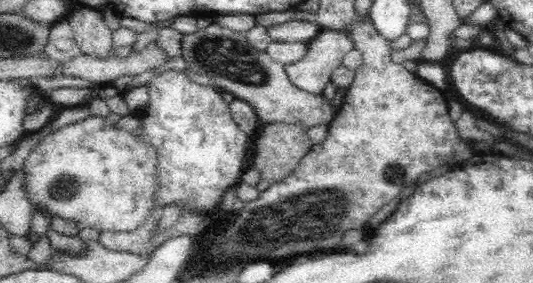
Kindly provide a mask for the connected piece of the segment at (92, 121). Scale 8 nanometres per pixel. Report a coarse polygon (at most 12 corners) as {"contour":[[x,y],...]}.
{"contour":[[104,117],[28,156],[34,211],[80,230],[132,230],[155,152]]}

